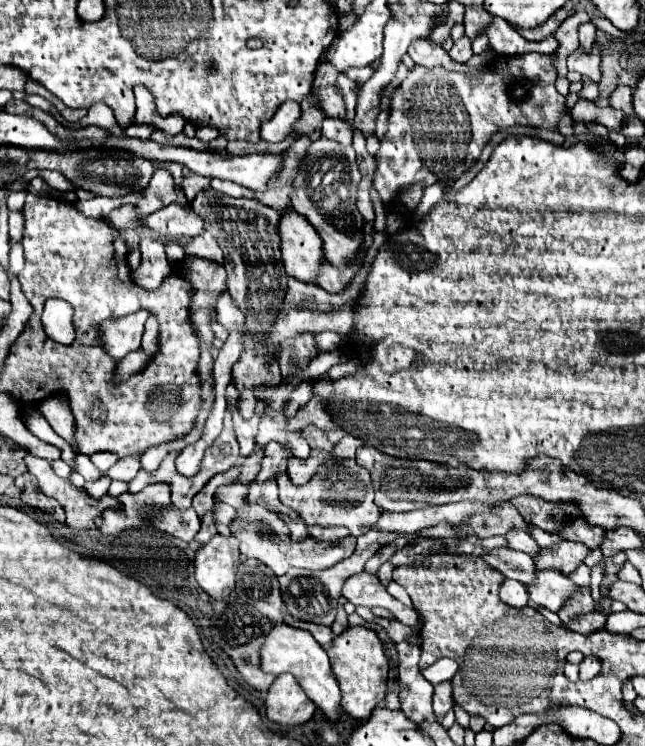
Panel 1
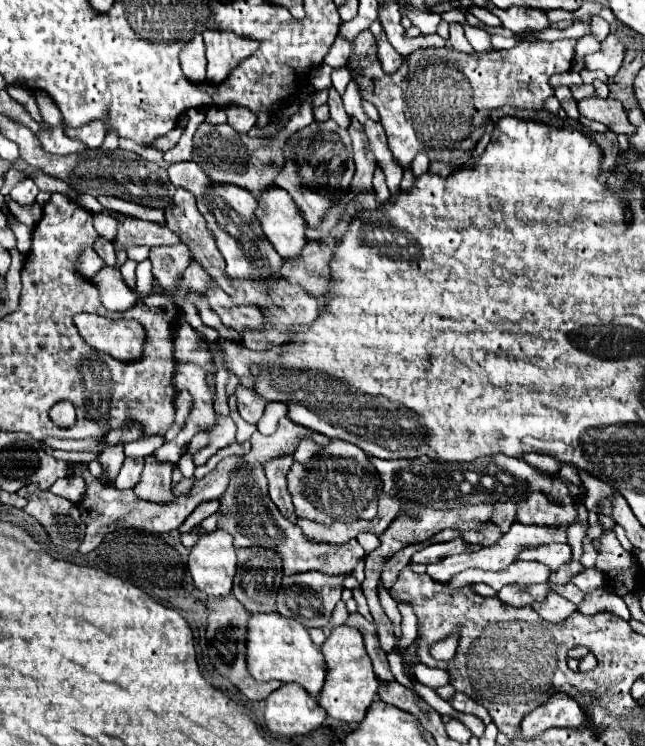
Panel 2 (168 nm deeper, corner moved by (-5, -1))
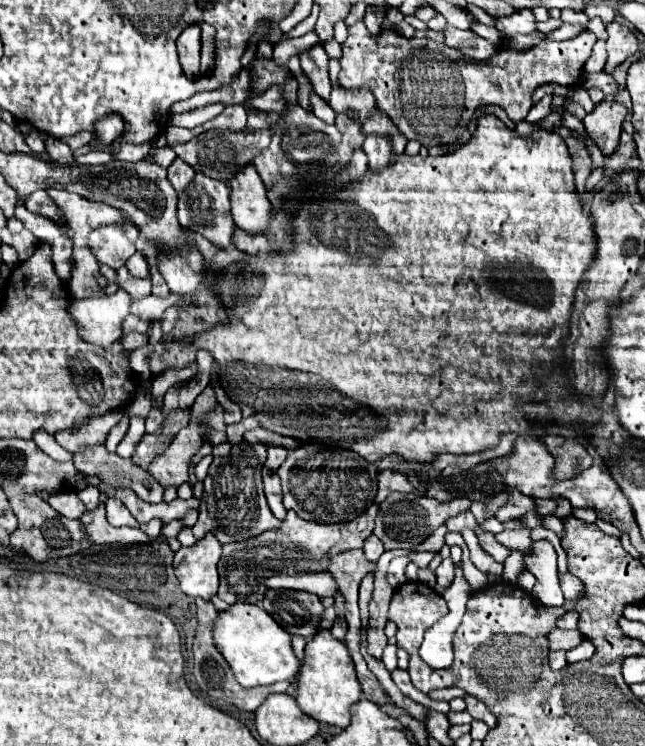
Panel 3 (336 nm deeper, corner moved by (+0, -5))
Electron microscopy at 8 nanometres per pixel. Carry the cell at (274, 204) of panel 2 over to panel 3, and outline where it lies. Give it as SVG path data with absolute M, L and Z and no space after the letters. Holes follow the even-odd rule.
M246 166L234 182L228 182L232 190L232 216L238 228L256 236L266 234L272 222L272 204L266 196L266 188L254 166Z

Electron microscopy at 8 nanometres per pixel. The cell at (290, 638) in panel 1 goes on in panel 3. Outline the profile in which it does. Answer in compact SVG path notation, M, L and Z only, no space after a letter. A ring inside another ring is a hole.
M232 604L226 612L220 612L220 618L214 628L214 644L222 650L224 658L230 662L236 680L244 688L252 686L268 686L274 682L290 682L294 684L300 674L302 662L296 658L292 650L292 636L278 626L264 608L256 604Z

